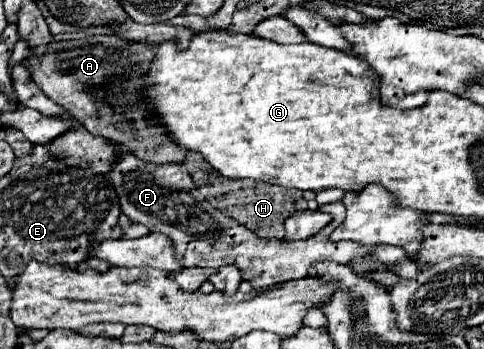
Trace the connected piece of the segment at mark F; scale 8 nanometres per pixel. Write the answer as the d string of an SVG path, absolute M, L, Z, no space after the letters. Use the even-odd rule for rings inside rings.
M122 145L120 159L114 163L110 173L110 183L114 185L122 213L132 221L150 227L154 233L162 233L174 241L176 259L184 267L222 267L236 265L244 281L250 281L254 289L272 287L292 279L302 279L310 265L316 261L336 261L352 263L352 257L364 251L364 245L352 241L332 243L330 234L346 216L345 206L341 201L320 206L320 210L330 214L333 220L320 233L304 241L278 241L278 239L260 239L254 231L246 229L232 217L218 213L208 201L196 197L196 185L190 181L190 175L182 163L172 163L172 175L168 173L170 165L156 165L134 157L124 151Z

